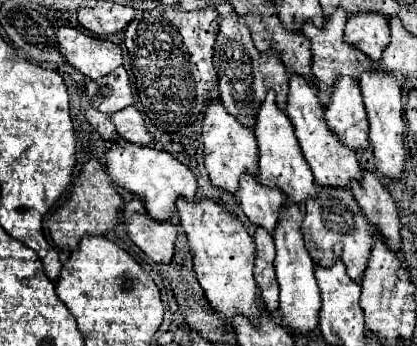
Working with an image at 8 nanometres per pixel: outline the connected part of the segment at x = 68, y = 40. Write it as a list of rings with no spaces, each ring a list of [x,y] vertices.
[[[62,26],[56,30],[56,42],[58,42],[58,50],[64,56],[64,60],[76,70],[80,70],[90,80],[98,80],[100,76],[106,76],[108,72],[112,72],[114,68],[122,64],[122,50],[116,44],[94,38],[94,36],[86,36],[84,32],[70,28],[70,26]]]

